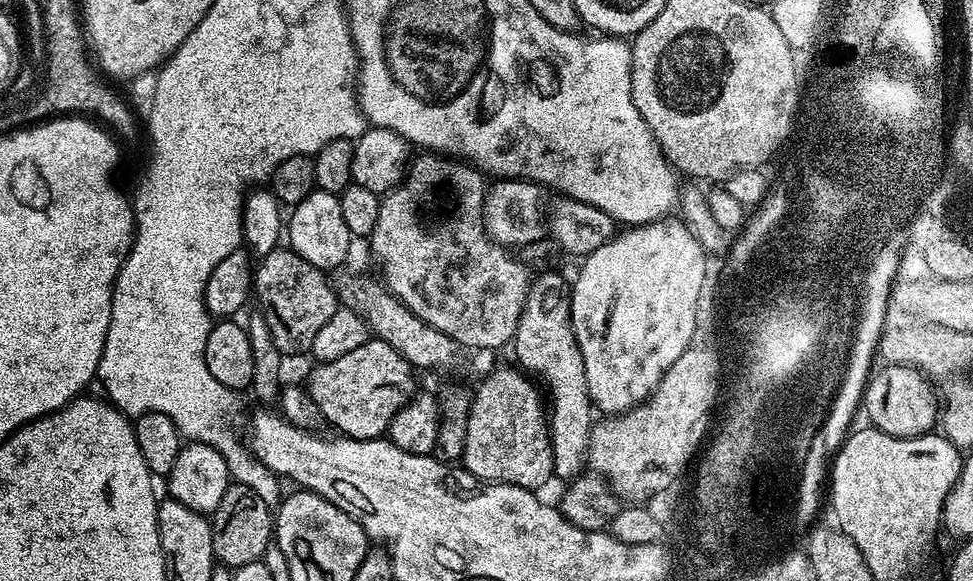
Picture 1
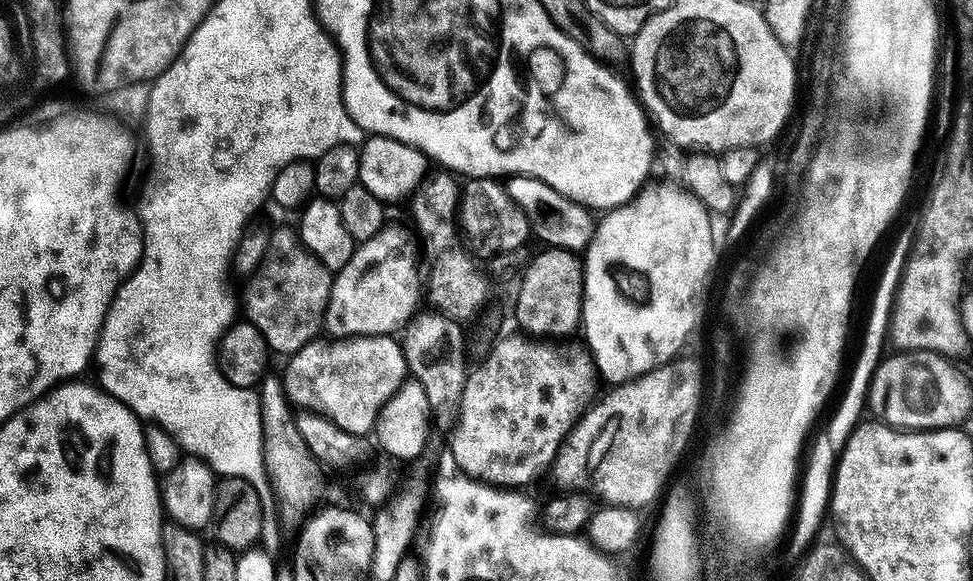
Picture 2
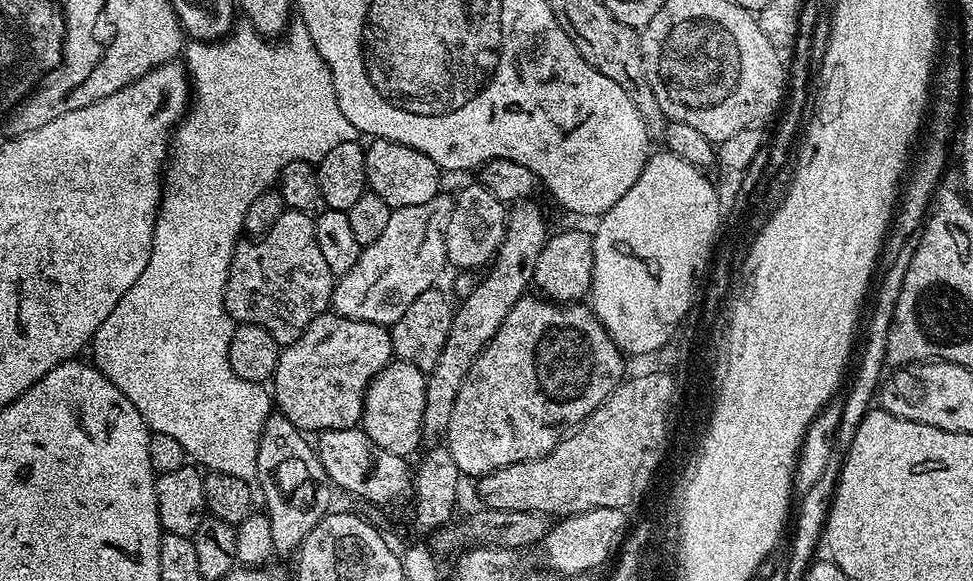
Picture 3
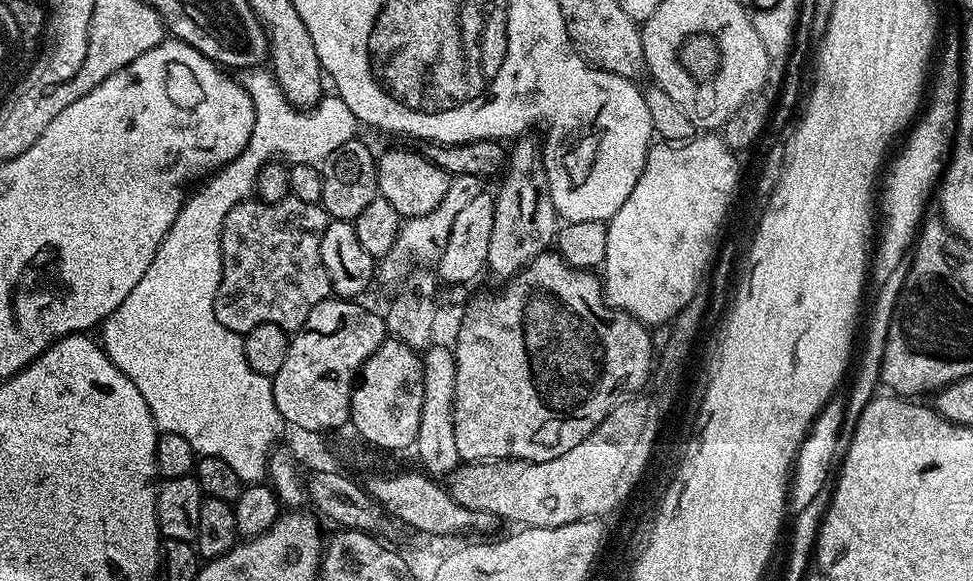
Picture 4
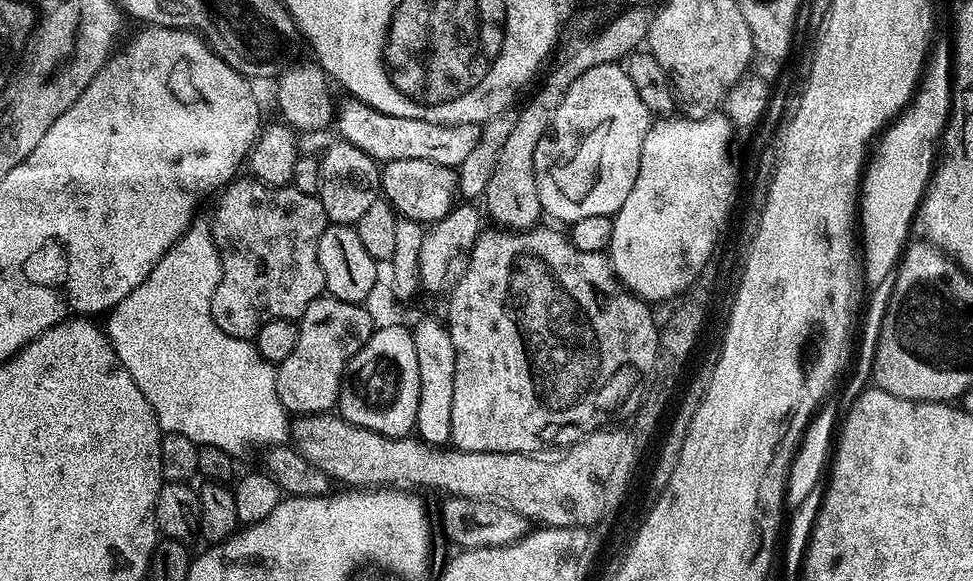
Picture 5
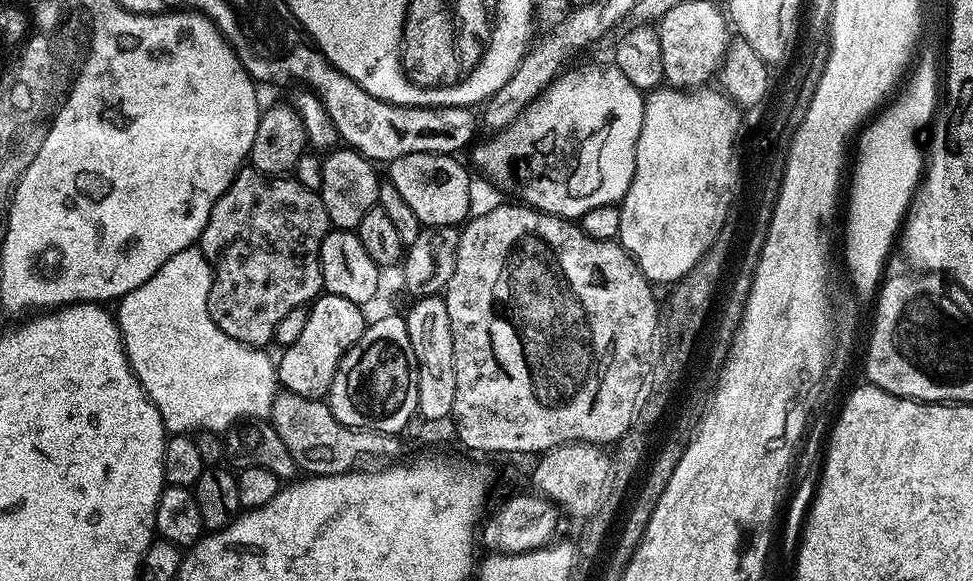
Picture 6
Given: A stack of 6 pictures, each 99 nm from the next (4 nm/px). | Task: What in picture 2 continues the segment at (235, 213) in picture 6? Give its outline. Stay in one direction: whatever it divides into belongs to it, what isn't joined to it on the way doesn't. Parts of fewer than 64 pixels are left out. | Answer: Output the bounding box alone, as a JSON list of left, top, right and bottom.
[244,228,333,354]

